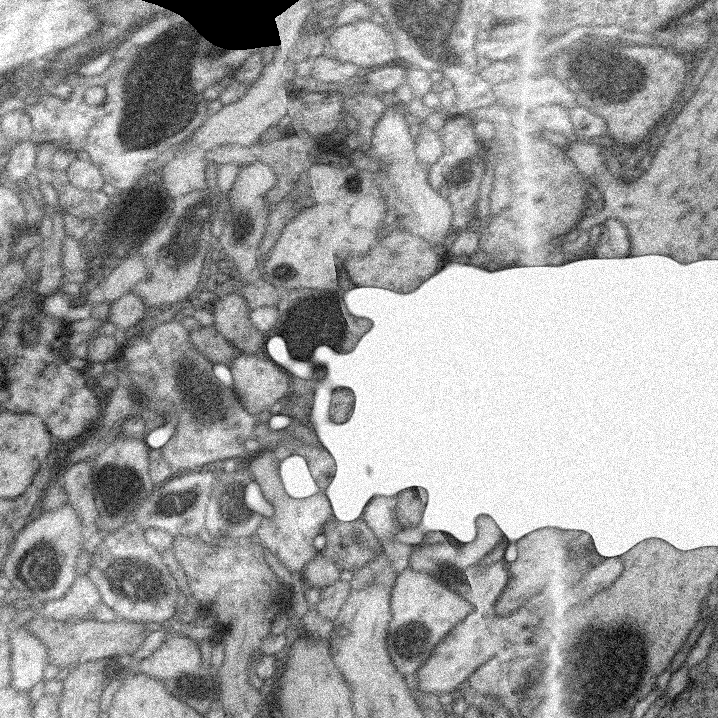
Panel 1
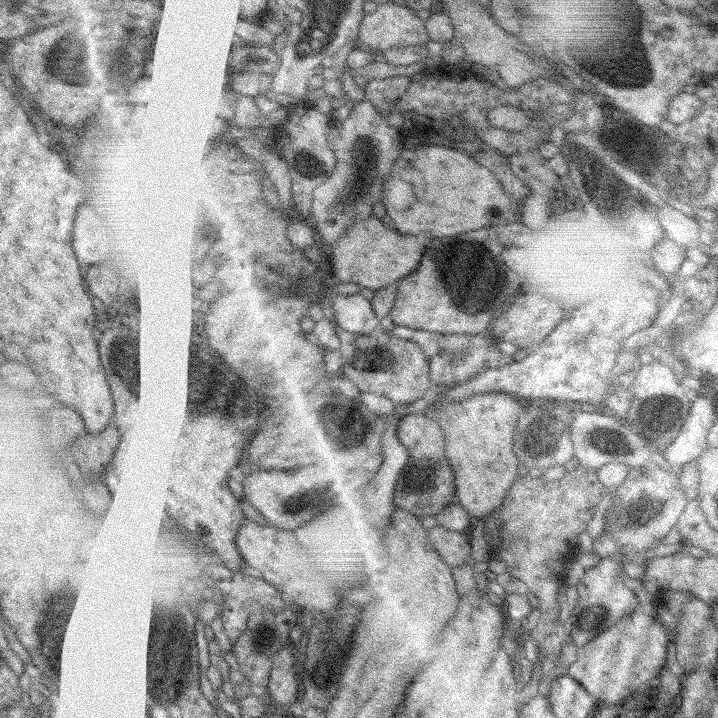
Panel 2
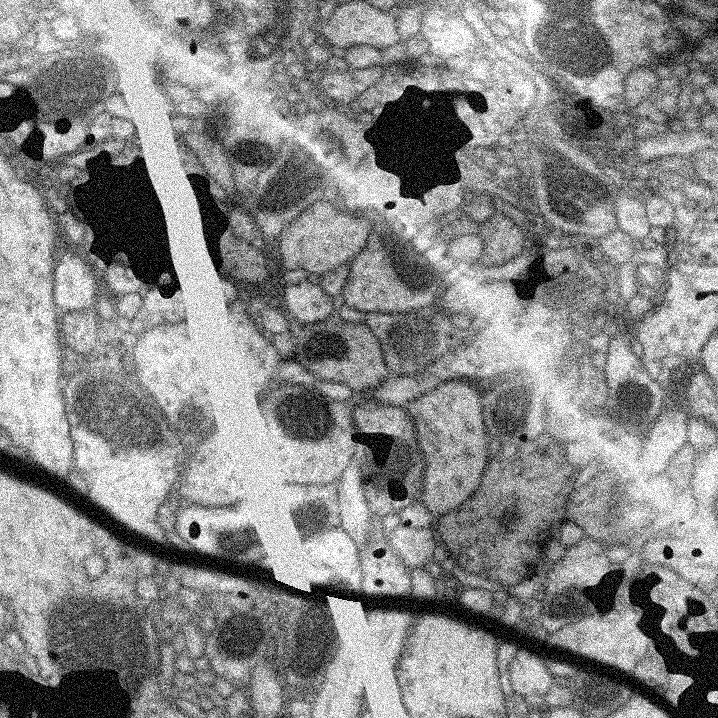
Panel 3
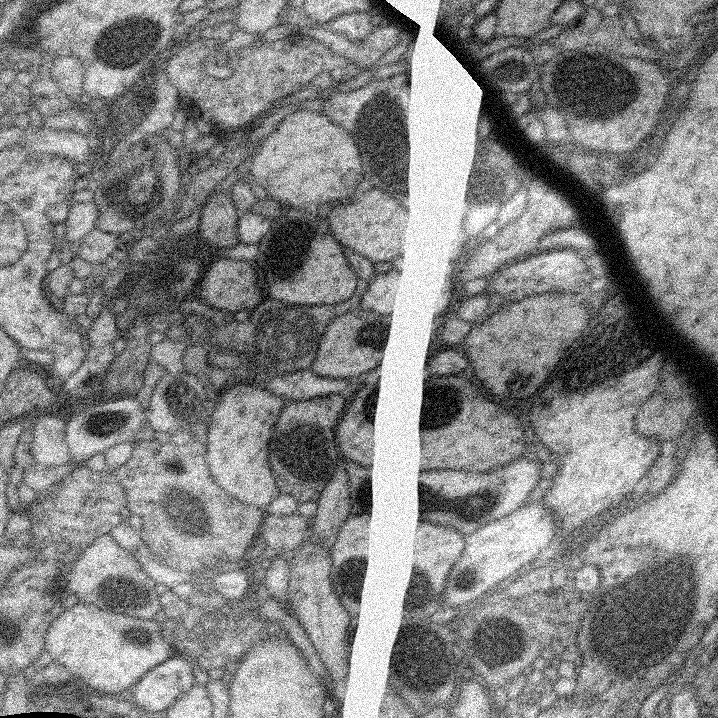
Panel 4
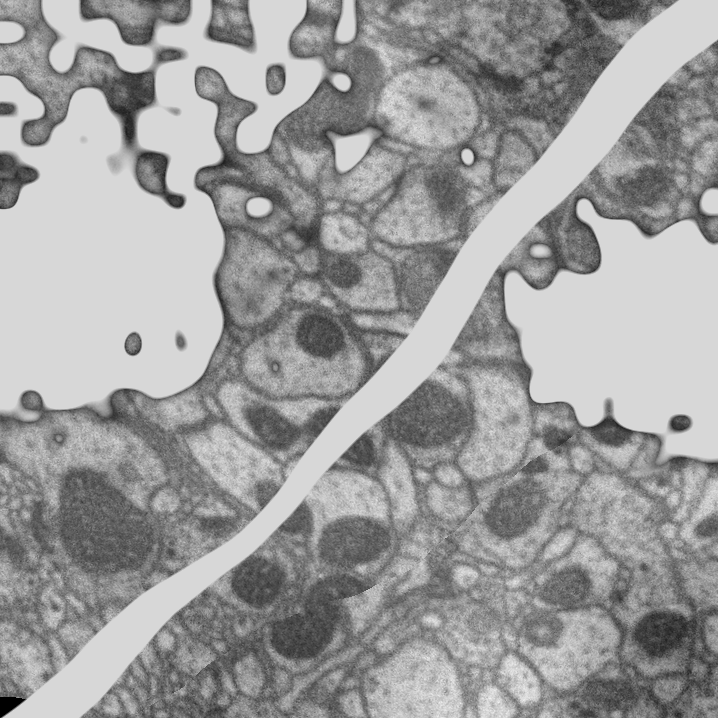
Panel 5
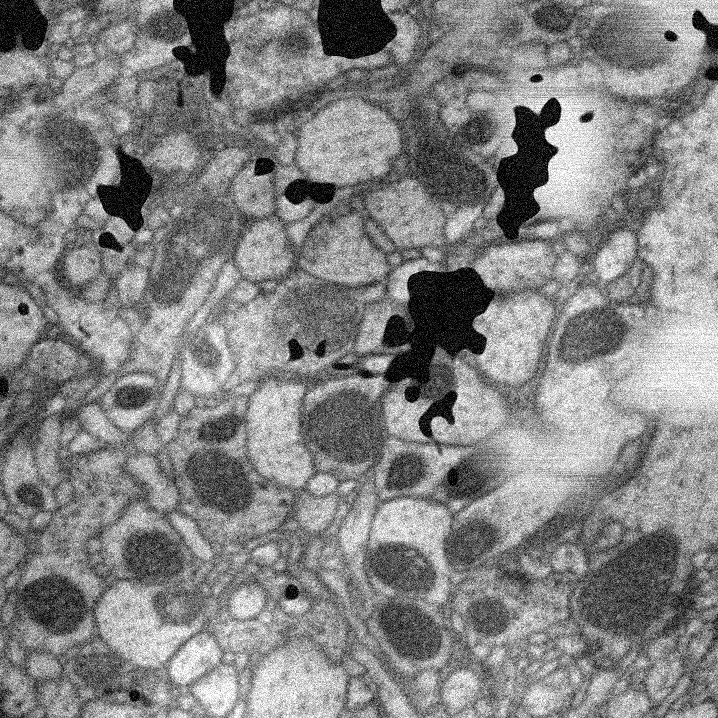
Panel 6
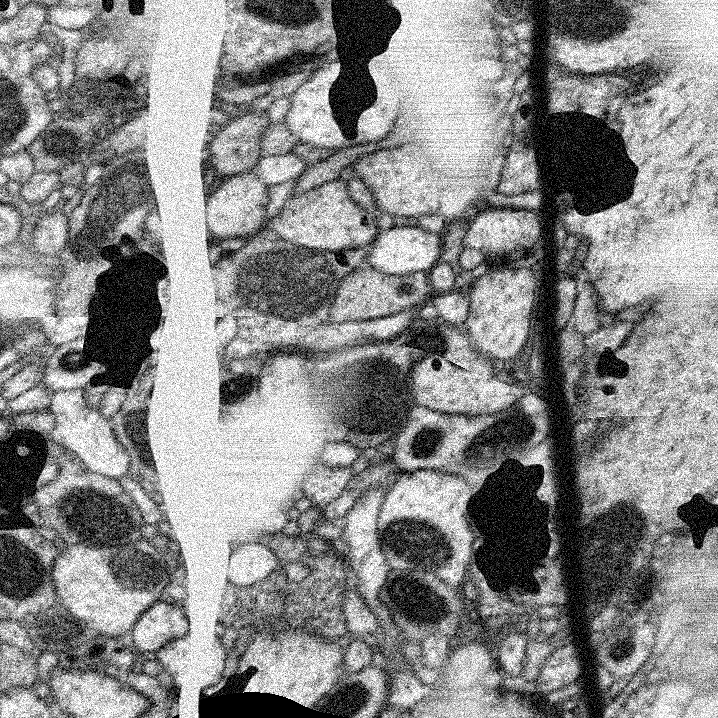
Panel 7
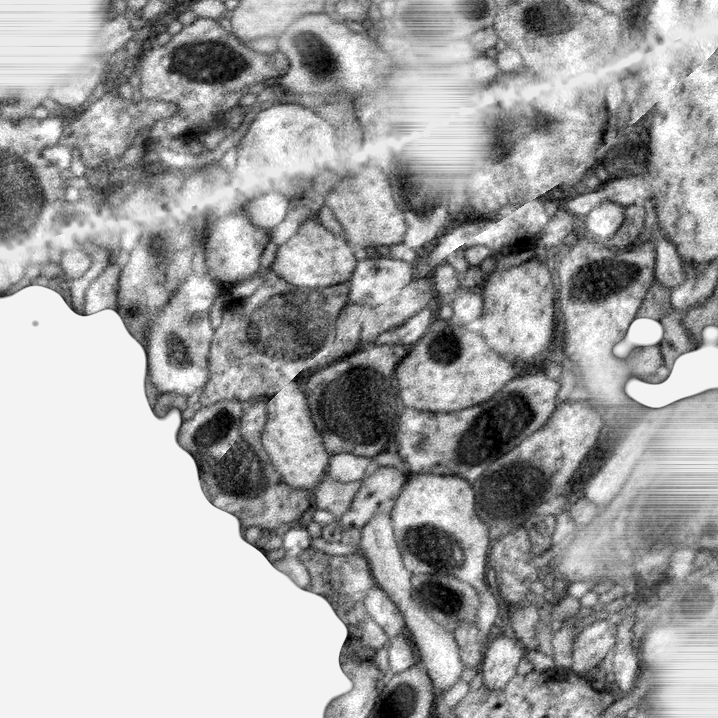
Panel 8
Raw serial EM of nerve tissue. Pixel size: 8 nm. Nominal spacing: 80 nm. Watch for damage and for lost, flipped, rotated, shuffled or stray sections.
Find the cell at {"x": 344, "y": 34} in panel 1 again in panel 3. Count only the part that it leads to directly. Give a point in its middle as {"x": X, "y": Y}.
{"x": 359, "y": 22}

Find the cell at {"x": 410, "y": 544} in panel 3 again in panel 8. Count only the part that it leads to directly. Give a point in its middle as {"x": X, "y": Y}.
{"x": 336, "y": 497}

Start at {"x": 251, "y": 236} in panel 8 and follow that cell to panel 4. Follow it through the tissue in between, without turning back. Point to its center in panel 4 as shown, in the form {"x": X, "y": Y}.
{"x": 231, "y": 286}

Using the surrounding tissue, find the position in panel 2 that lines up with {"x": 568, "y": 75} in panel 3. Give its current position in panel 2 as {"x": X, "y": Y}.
{"x": 607, "y": 89}

